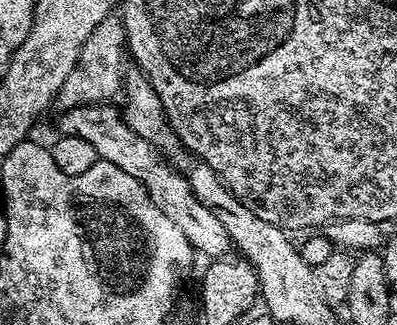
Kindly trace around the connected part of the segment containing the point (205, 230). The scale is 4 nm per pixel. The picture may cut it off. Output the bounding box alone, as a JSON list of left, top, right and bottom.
[58,104,233,258]

